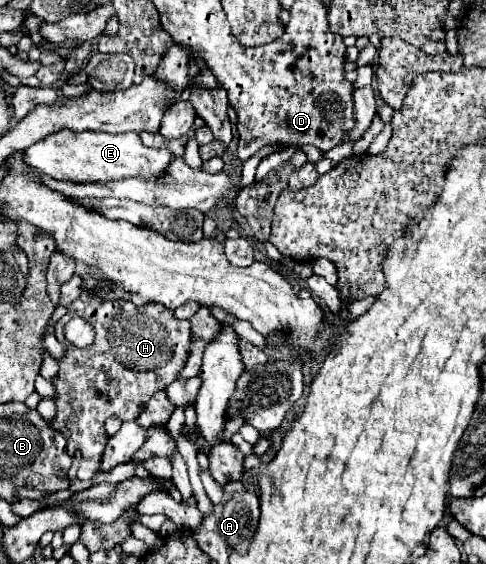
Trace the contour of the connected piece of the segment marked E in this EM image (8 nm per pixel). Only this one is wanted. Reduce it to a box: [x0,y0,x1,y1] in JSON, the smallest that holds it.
[24,131,174,183]

